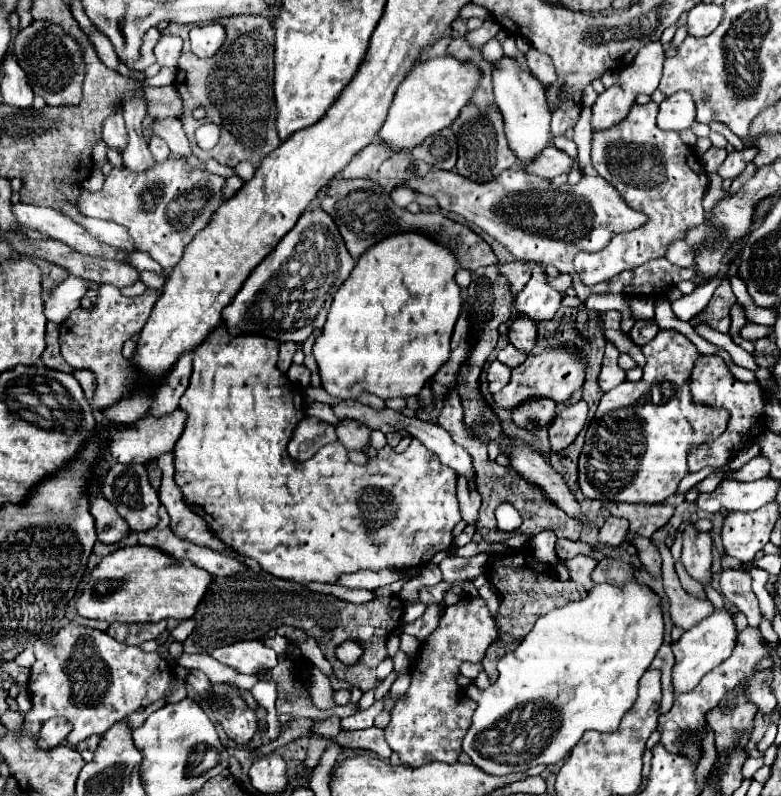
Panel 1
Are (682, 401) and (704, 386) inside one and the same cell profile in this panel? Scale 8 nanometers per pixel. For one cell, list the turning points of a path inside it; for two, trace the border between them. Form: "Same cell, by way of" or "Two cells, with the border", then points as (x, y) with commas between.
Two cells, with the border (723, 407), (707, 406), (705, 403), (694, 401), (694, 396), (691, 394), (690, 389), (691, 372), (694, 370), (698, 360)

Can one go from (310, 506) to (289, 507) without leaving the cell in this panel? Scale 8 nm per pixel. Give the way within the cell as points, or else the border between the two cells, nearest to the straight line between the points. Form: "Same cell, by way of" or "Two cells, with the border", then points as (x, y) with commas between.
Same cell, by way of (299, 507)

